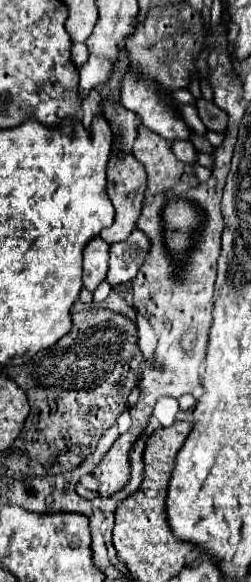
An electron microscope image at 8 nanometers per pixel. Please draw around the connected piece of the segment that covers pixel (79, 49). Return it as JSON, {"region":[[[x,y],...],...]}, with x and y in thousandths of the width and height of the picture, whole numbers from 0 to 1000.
{"region":[[[295,74],[287,77],[287,105],[303,112],[335,112],[335,105],[351,105],[351,84],[335,74]]]}

